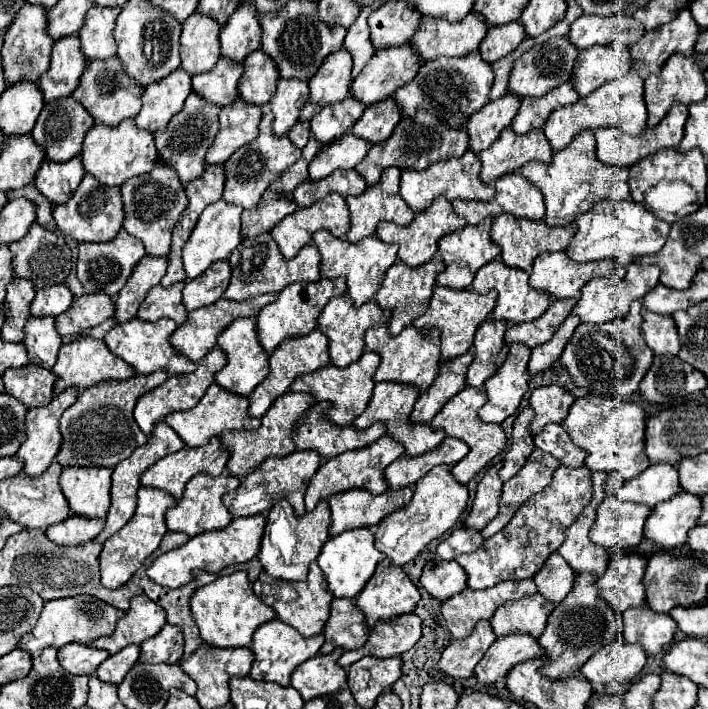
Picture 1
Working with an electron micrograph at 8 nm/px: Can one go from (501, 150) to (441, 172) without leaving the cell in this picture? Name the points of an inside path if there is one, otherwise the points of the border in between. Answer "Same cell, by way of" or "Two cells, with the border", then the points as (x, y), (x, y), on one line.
Two cells, with the border (478, 155), (479, 160), (482, 164), (482, 170), (480, 175), (481, 180), (485, 184), (493, 184)

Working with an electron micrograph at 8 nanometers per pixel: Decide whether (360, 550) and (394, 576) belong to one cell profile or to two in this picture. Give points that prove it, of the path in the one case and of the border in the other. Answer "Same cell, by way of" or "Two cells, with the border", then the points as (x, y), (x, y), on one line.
Two cells, with the border (354, 599), (365, 587), (369, 578), (375, 573), (377, 564), (384, 560), (384, 557)

